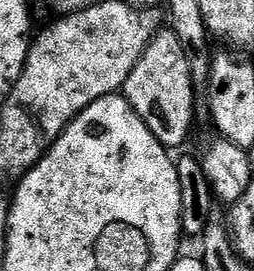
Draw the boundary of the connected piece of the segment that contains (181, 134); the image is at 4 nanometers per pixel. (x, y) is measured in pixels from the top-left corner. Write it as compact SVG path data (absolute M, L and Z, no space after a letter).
M162 30L146 47L132 74L128 74L124 95L154 137L166 149L175 150L189 138L190 127L194 124L194 91L196 85L180 38L172 30Z

